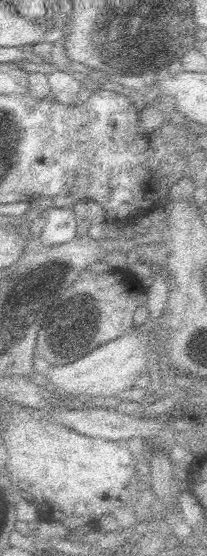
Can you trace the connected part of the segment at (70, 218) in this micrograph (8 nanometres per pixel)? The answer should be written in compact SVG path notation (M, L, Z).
M52 208L46 214L46 228L42 243L55 245L68 242L76 236L76 212L72 208Z

